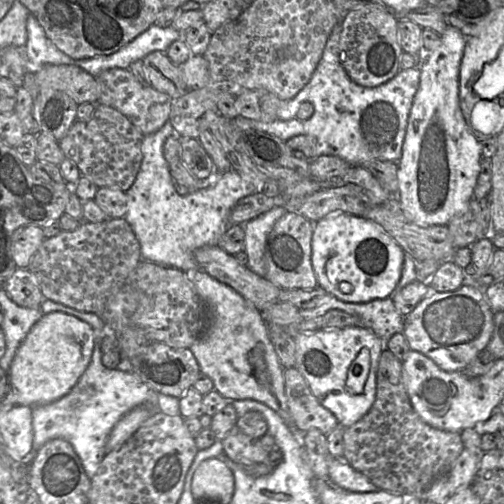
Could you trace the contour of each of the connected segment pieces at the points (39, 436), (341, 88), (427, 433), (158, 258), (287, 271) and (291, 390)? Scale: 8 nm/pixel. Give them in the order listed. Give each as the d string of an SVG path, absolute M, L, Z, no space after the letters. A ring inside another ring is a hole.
M107 323L103 332L102 329L94 329L94 348L91 362L69 393L54 402L32 407L33 455L48 441L57 438L63 439L72 445L89 479L94 477L106 455L105 446L112 429L125 414L140 405L151 406L153 411L159 411L157 410L158 393L149 388L137 375L119 369L108 369L103 365L101 344L106 334Z
M341 22L335 25L309 82L293 98L284 101L278 118L273 122L248 119L247 124L285 142L297 135L311 136L317 145L317 156L337 156L351 166L362 166L372 160L398 164L409 113L419 88L420 69L400 70L392 79L377 87L356 84L340 63L341 27ZM303 102L311 103L314 112L310 118L299 120L296 114Z
M387 349L381 352L379 358L375 400L365 416L344 428L343 445L343 460L365 475L377 490L412 495L421 500L423 493L437 478L448 474L464 449L460 433L434 428L414 411L405 388L402 363Z
M167 121L157 132L144 136L143 159L133 185L126 191L128 211L124 218L140 243L142 260L184 272L199 271L194 251L203 246L219 245L231 226L233 208L239 200L257 193L257 187L244 180L235 170L230 170L216 184L180 196L163 154L164 143L171 135L176 133Z
M287 212L274 225L267 240L265 260L267 267L266 279L280 289L312 290L318 286L312 268L312 235L313 222L296 213Z
M297 368L284 369L283 376L290 414L302 432L318 429L327 435L338 427L336 417L318 402Z

